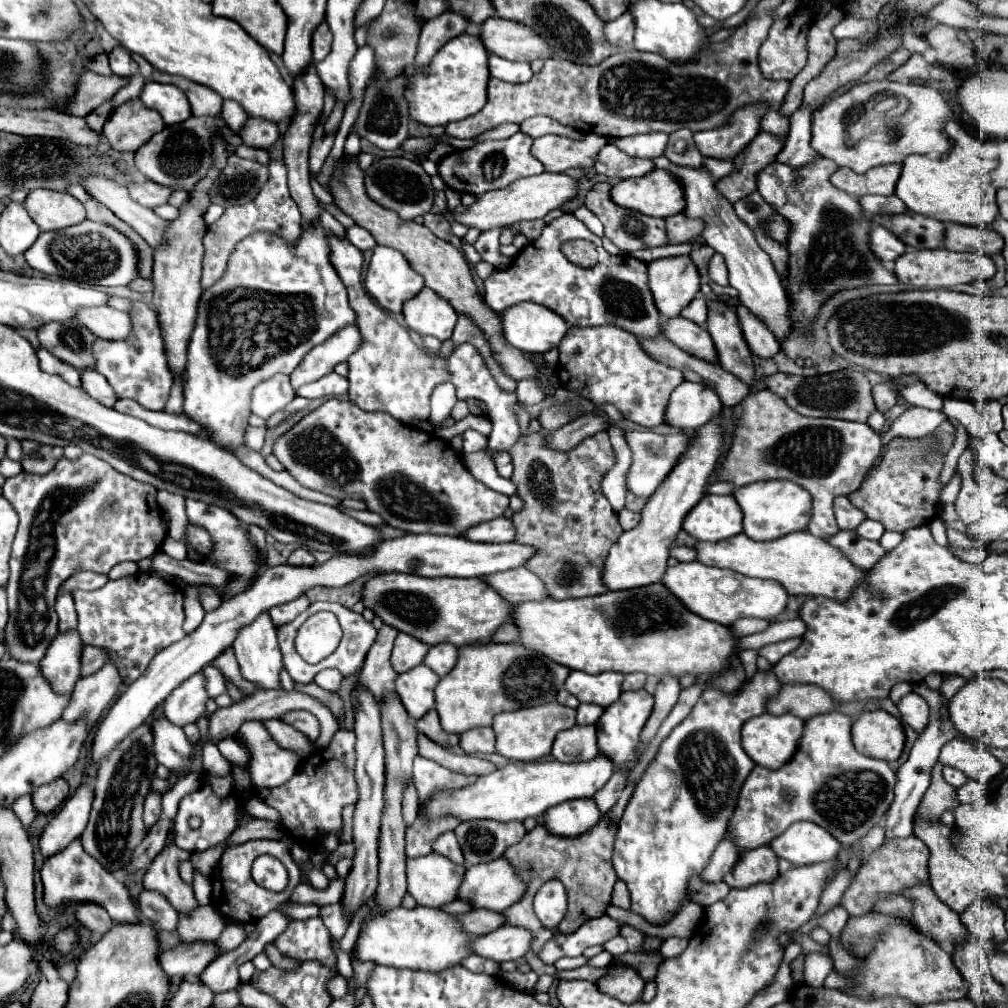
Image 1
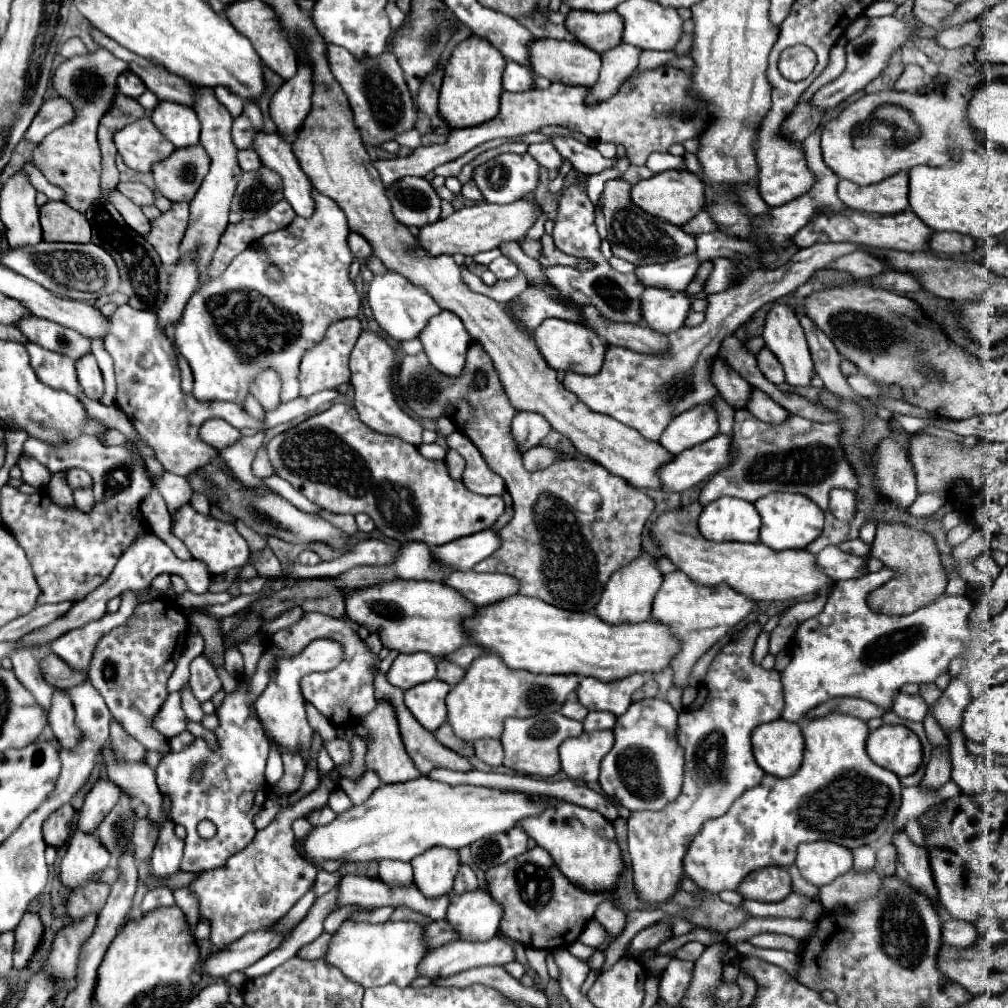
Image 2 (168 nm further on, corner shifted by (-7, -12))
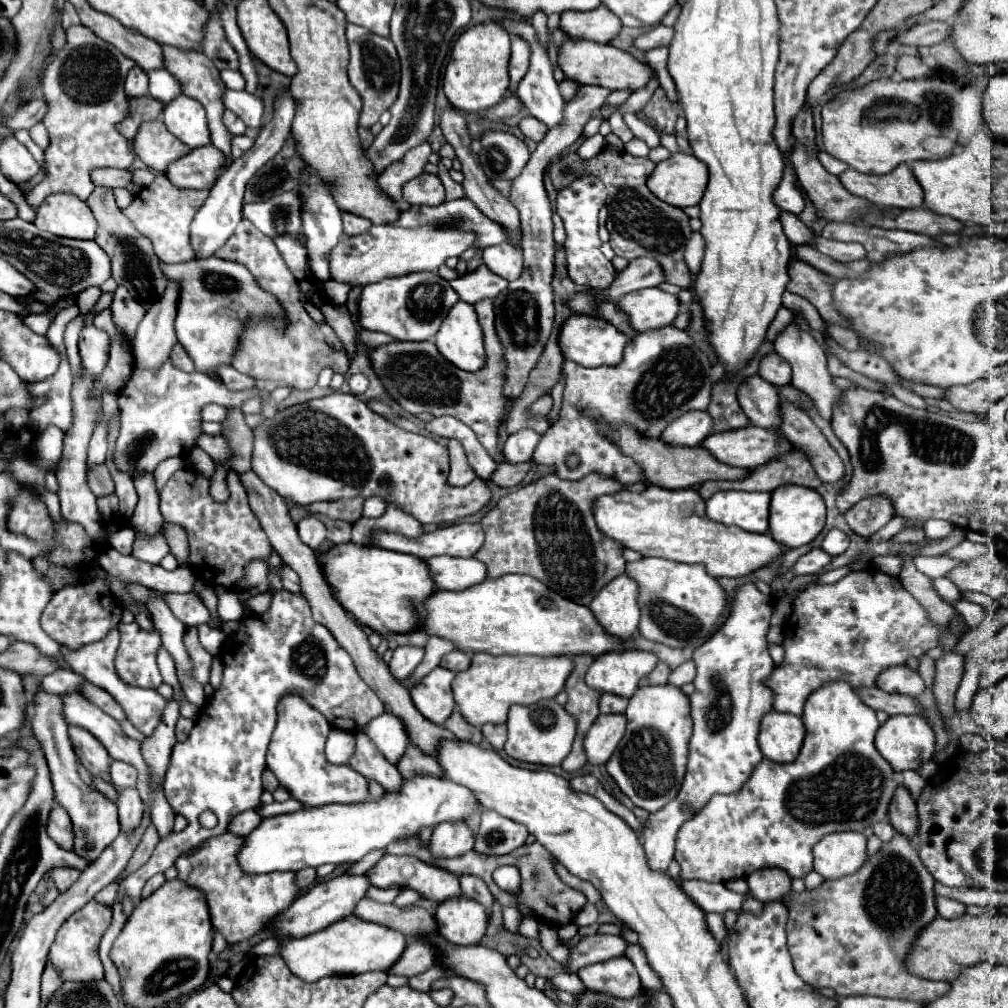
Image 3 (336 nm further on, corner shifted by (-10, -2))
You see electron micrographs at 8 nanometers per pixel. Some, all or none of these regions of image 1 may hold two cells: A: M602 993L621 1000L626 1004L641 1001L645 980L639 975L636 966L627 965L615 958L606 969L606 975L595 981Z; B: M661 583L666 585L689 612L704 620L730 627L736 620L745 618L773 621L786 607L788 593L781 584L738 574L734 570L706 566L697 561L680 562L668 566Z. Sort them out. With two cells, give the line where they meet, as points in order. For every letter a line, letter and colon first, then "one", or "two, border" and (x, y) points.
A: one
B: one

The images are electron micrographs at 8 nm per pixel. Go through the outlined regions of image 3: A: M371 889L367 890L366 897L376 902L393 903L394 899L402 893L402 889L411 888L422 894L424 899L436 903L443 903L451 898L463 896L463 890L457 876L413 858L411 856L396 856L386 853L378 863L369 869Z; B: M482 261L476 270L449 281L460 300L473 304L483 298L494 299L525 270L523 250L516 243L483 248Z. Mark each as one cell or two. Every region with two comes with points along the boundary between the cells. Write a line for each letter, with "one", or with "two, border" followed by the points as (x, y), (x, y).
A: two, border (371, 887), (400, 886), (402, 888)
B: two, border (483, 265), (496, 274), (508, 281)

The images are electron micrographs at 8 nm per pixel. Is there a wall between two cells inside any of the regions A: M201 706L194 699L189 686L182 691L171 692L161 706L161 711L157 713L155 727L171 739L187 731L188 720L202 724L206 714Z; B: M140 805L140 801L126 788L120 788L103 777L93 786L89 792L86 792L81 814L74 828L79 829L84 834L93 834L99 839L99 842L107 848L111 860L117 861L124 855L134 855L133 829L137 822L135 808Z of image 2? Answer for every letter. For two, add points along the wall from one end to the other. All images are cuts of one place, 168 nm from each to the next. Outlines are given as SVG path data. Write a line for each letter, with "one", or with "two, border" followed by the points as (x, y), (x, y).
A: two, border (182, 691), (181, 704), (188, 719)
B: two, border (120, 788), (116, 803), (96, 828), (96, 834)

